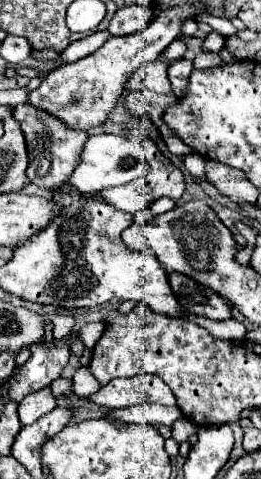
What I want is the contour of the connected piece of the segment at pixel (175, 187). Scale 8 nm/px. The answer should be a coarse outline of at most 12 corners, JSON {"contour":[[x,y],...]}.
{"contour":[[156,150],[146,176],[98,196],[136,214],[162,196],[178,200],[184,174]]}

